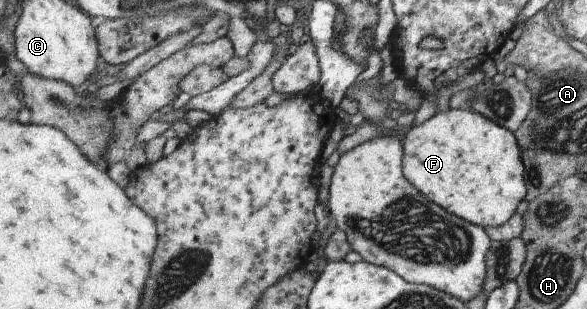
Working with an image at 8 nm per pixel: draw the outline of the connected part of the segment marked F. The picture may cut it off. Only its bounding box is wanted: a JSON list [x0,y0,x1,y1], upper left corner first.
[403,107,528,228]

